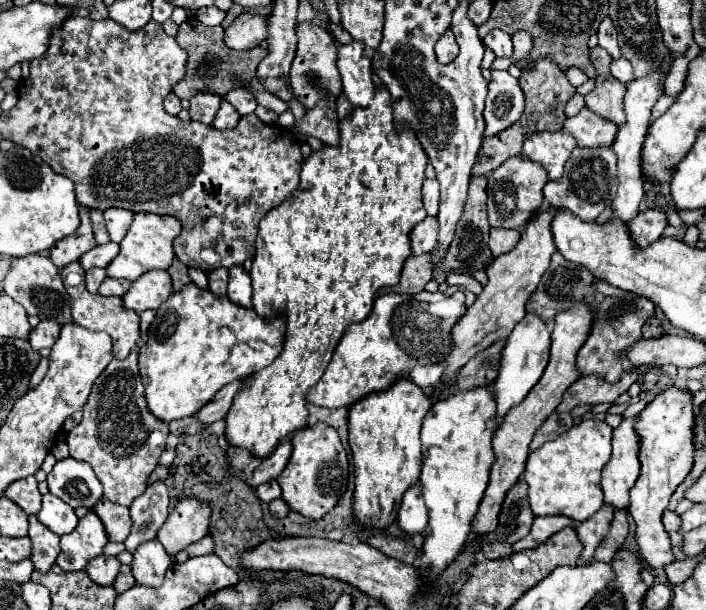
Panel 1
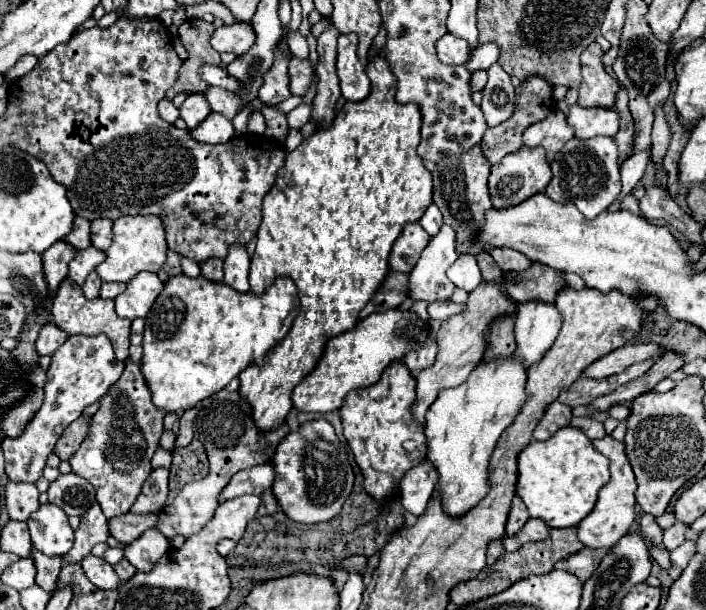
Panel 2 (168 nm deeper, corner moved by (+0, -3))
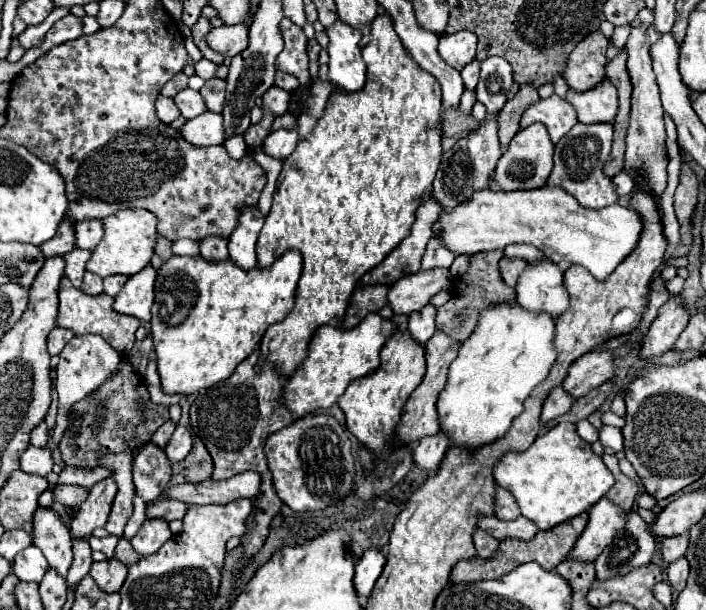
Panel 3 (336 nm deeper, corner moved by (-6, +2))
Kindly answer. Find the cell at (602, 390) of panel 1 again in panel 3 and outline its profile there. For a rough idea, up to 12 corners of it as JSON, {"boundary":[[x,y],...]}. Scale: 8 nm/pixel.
{"boundary":[[672,295],[644,337],[638,361],[668,353],[690,315]]}

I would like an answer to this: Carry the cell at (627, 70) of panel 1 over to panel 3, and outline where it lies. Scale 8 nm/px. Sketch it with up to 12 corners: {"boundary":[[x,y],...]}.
{"boundary":[[616,27],[610,43],[622,49],[628,41],[630,27]]}

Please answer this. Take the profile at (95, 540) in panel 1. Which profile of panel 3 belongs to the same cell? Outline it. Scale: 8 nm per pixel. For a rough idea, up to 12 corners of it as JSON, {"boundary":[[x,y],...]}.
{"boundary":[[112,479],[90,489],[74,521],[72,537],[104,527],[116,487]]}

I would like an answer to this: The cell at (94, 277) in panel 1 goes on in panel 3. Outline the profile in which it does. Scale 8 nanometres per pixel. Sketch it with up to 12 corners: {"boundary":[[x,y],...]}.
{"boundary":[[86,271],[80,289],[88,295],[102,293],[102,277]]}

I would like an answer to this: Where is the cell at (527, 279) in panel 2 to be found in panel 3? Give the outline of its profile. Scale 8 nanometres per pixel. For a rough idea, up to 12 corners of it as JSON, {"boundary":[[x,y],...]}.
{"boundary":[[502,257],[500,273],[506,285],[516,287],[528,263]]}

